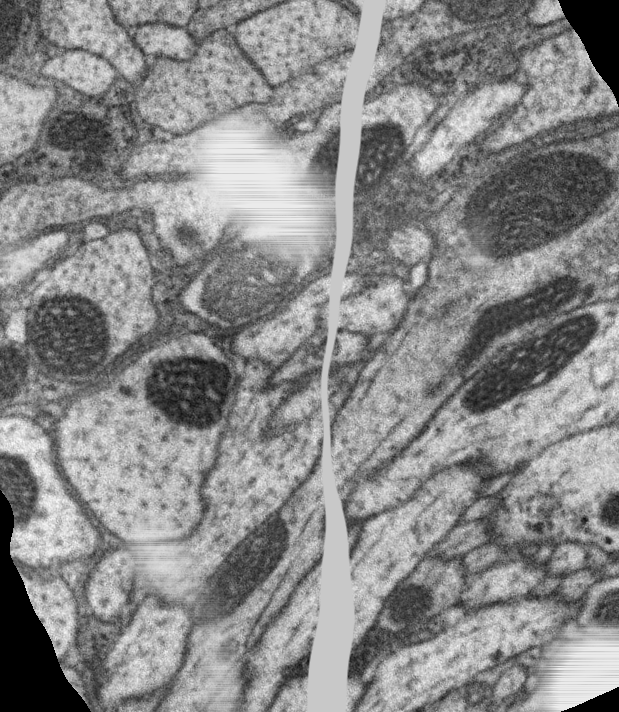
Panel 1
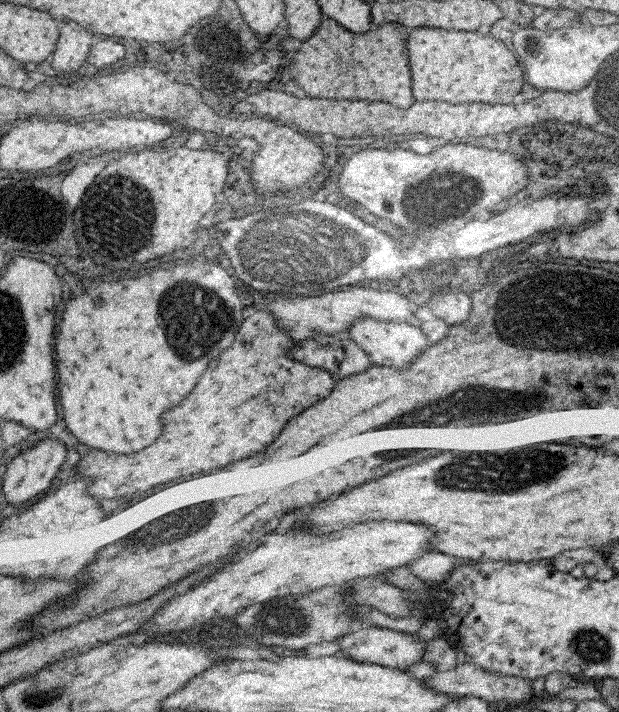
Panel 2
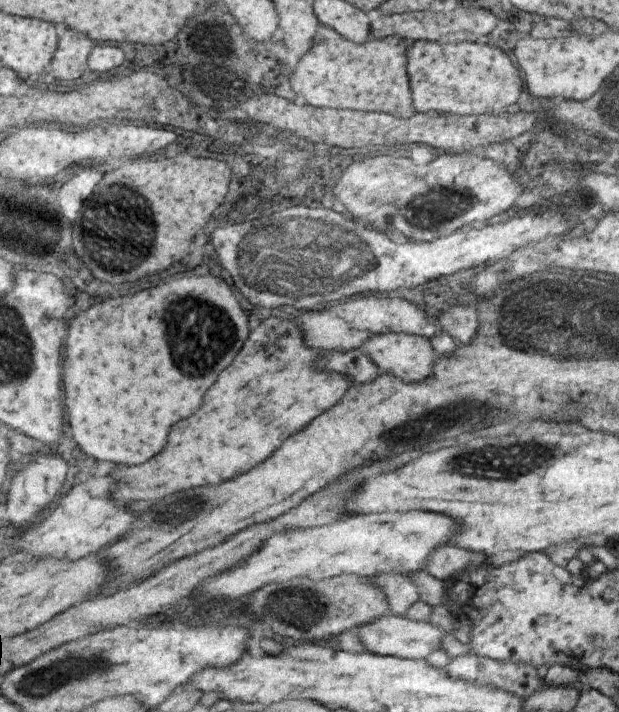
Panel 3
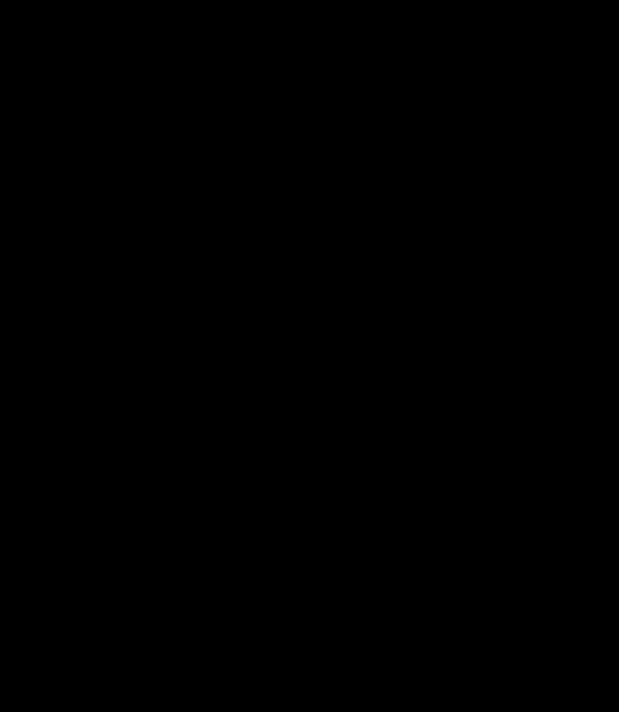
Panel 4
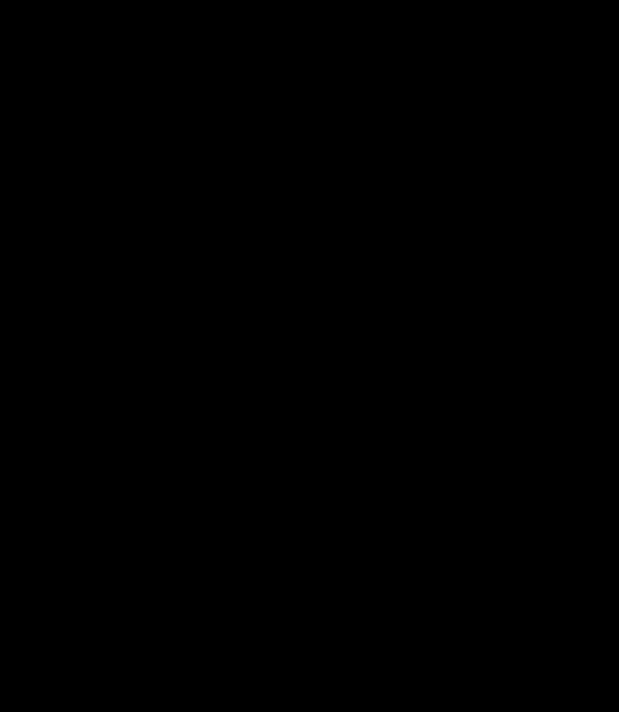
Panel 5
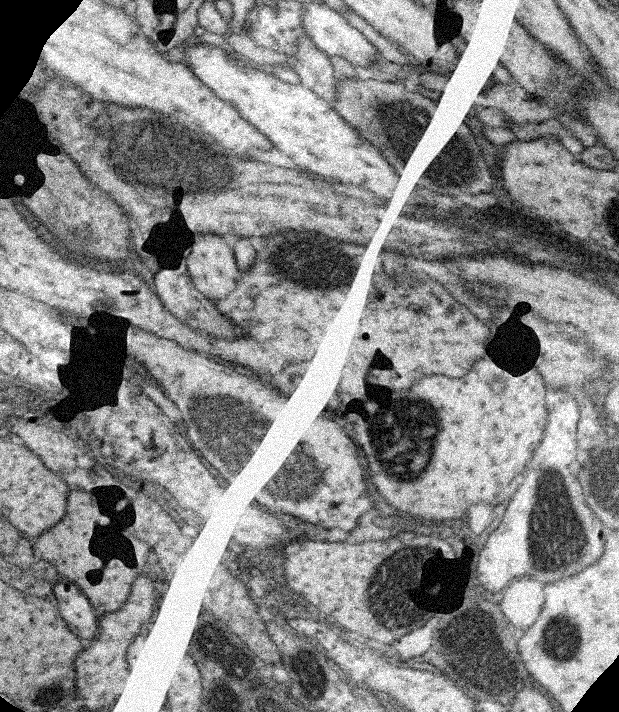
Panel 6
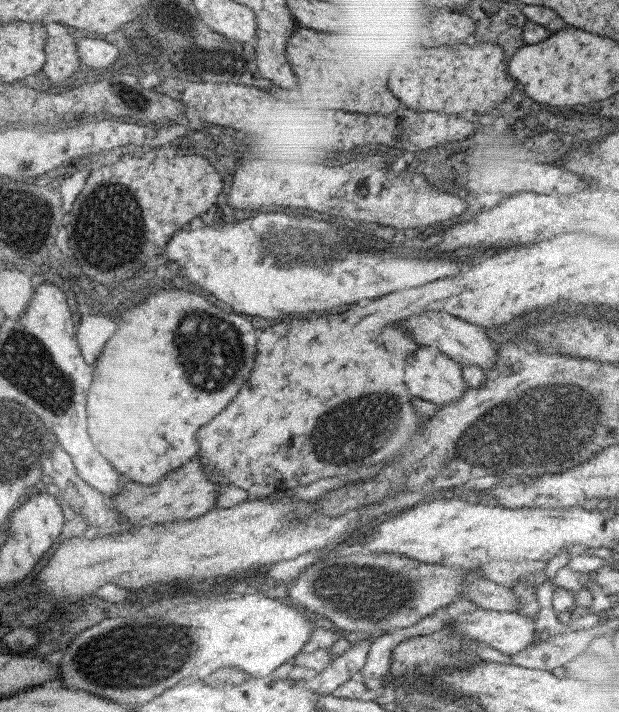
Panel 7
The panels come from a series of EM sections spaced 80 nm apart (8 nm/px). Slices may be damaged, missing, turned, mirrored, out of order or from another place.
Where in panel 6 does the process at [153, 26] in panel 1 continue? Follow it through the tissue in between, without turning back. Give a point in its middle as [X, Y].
[80, 615]

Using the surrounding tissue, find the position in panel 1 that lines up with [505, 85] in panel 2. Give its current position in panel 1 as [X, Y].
[344, 31]

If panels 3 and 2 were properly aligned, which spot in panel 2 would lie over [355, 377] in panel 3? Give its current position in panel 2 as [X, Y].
[353, 369]

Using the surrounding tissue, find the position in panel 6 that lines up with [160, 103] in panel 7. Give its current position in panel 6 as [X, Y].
[293, 657]

